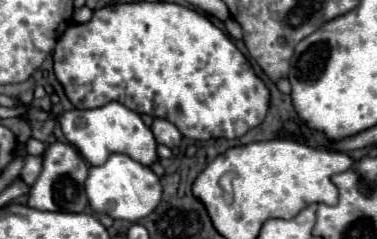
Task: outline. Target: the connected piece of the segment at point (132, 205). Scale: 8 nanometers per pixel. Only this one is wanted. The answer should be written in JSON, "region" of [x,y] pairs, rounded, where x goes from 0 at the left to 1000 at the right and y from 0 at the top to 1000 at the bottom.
{"region":[[[297,644],[281,686],[244,695],[228,753],[228,812],[249,887],[276,887],[297,912],[361,929],[393,904],[430,837],[424,745],[382,686],[334,644]]]}

